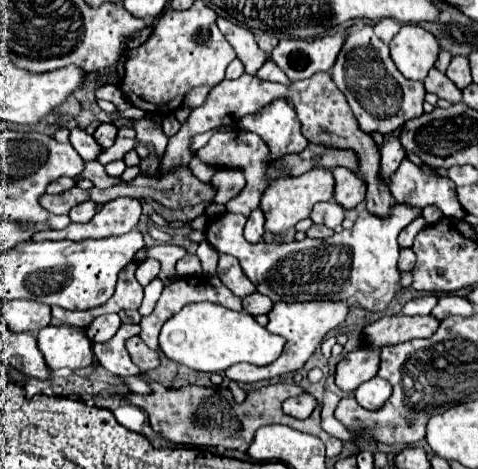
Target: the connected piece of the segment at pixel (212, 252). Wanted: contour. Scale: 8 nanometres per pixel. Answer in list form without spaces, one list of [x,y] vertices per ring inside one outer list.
[[[201,242],[199,248],[197,248],[197,256],[199,256],[199,260],[201,260],[203,272],[213,276],[213,274],[215,274],[215,268],[217,268],[217,258],[219,258],[217,250],[215,250],[209,242]]]

